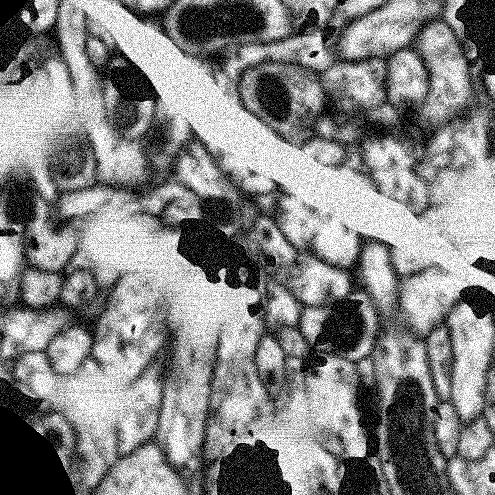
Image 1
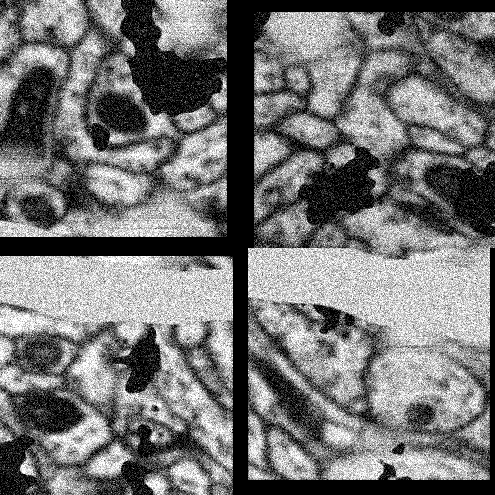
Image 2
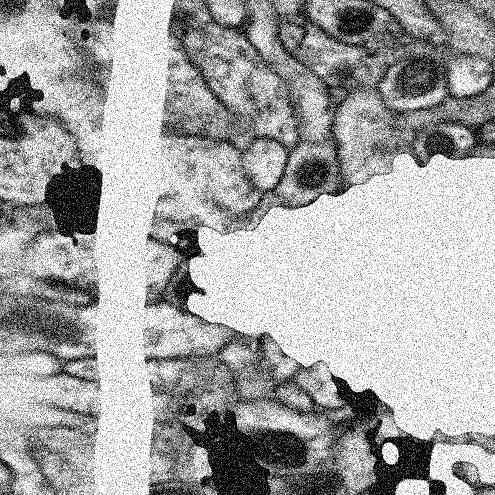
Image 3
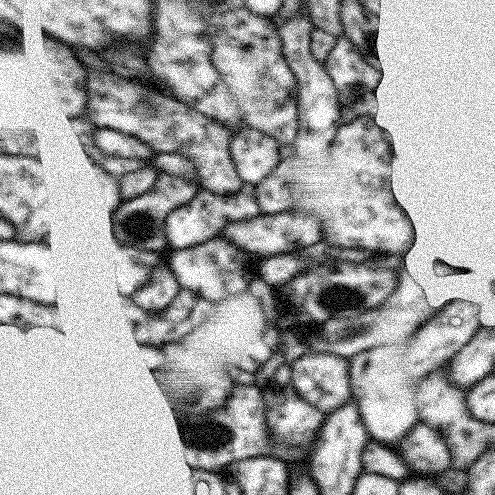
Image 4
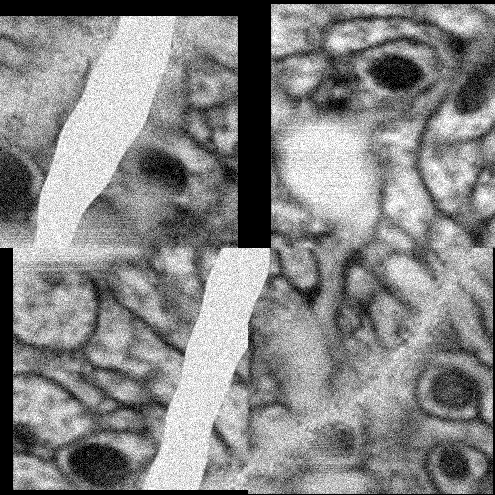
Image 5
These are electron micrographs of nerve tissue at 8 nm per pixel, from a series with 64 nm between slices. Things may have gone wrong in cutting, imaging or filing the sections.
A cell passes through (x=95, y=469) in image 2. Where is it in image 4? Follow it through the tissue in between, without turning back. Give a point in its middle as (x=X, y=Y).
(x=325, y=0)

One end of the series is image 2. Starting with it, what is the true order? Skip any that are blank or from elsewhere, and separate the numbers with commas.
2, 1, 5, 3, 4

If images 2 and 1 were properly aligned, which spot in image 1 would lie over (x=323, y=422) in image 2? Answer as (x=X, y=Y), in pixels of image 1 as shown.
(x=184, y=429)

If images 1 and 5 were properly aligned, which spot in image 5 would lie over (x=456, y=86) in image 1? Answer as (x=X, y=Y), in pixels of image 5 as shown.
(x=276, y=206)

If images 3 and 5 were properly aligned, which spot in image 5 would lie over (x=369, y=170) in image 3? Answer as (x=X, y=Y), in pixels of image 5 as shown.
(x=387, y=460)

